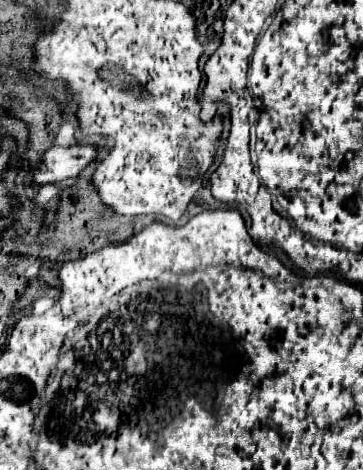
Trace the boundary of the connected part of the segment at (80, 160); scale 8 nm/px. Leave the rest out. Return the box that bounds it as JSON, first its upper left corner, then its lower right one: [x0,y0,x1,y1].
[35,145,101,183]

